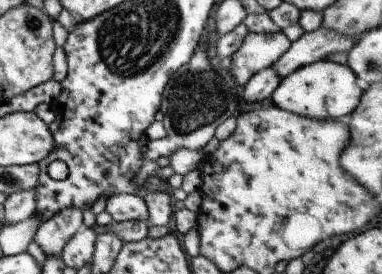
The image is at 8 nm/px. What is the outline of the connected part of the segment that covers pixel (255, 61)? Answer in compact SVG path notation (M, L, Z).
M280 30L268 34L247 32L241 47L230 56L230 78L243 86L256 72L275 63L288 50L290 43Z

